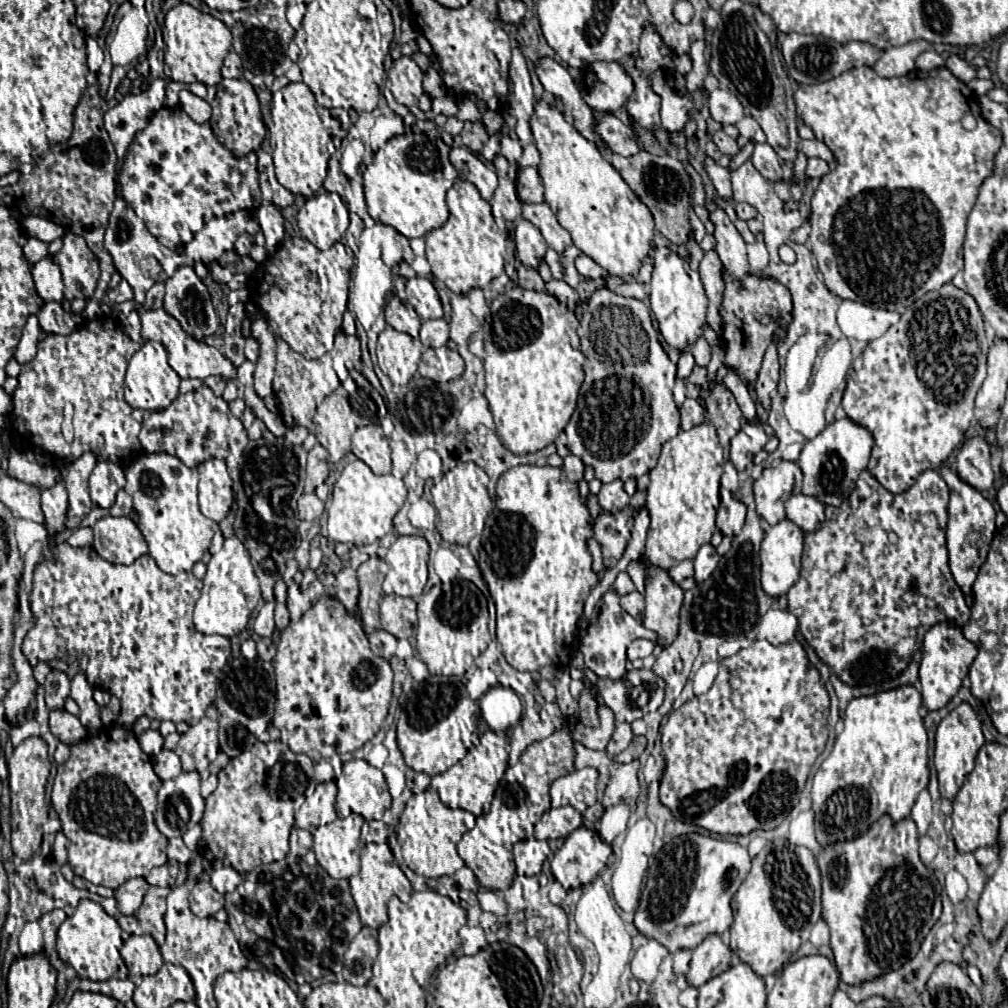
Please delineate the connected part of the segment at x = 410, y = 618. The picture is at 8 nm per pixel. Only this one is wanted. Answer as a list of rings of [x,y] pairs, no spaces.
[[[385,596],[381,602],[381,626],[395,638],[409,638],[417,626],[415,602],[401,596]]]

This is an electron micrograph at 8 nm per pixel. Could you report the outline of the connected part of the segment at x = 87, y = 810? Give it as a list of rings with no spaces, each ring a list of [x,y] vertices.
[[[121,726],[101,728],[97,734],[87,736],[79,744],[71,746],[71,758],[57,766],[53,782],[51,802],[63,824],[63,834],[69,838],[69,866],[73,872],[91,884],[107,886],[117,890],[131,878],[145,878],[151,868],[167,862],[165,848],[167,838],[157,830],[153,814],[157,804],[157,790],[161,780],[153,772],[151,758],[141,750],[133,730]]]

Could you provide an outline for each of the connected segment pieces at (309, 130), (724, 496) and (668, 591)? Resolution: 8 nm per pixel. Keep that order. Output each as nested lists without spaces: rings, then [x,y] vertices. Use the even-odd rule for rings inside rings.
[[[299,82],[299,84],[287,84],[279,92],[275,102],[272,98],[271,117],[275,125],[269,132],[269,142],[273,148],[273,163],[279,184],[283,184],[293,194],[301,194],[305,198],[315,196],[315,192],[319,190],[319,184],[323,186],[323,180],[327,176],[327,162],[340,146],[335,141],[340,140],[341,144],[352,126],[348,111],[343,108],[327,109],[319,106],[313,92],[303,82]]]
[[[721,490],[721,506],[717,512],[717,530],[723,536],[737,536],[745,524],[745,506],[727,490]]]
[[[647,566],[647,590],[645,590],[645,614],[643,626],[657,634],[655,644],[667,648],[679,634],[679,610],[683,604],[683,590],[661,568]]]

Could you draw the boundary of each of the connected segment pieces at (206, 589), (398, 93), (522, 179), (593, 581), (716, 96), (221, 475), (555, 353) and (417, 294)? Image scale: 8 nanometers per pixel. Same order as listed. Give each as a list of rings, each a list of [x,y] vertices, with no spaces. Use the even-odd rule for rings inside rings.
[[[231,536],[225,540],[223,548],[213,554],[213,558],[207,564],[207,574],[203,578],[203,590],[201,598],[195,604],[193,612],[193,624],[203,634],[221,634],[221,636],[235,636],[245,630],[251,612],[257,608],[261,600],[259,590],[259,578],[253,572],[249,552],[241,544],[237,536]]]
[[[403,56],[401,60],[393,62],[393,66],[387,74],[391,80],[391,92],[397,100],[397,104],[413,108],[417,104],[419,96],[423,94],[421,68],[409,56]]]
[[[523,168],[517,172],[517,194],[519,194],[519,200],[525,204],[543,204],[545,202],[537,168]]]
[[[515,466],[497,480],[495,524],[489,542],[481,542],[479,568],[489,584],[496,606],[496,638],[505,660],[519,672],[539,672],[543,666],[565,668],[579,648],[577,622],[583,616],[583,604],[589,592],[599,584],[591,568],[587,538],[593,536],[593,520],[579,496],[577,484],[569,482],[561,468],[553,466]]]
[[[713,90],[709,94],[707,104],[709,104],[709,112],[711,112],[713,120],[721,122],[723,126],[737,124],[745,116],[741,102],[727,90]]]
[[[207,460],[199,464],[199,506],[203,516],[221,522],[233,504],[233,490],[223,460]]]
[[[511,288],[505,294],[499,294],[491,304],[491,332],[485,340],[485,398],[489,402],[491,414],[495,418],[497,436],[507,450],[513,454],[539,452],[545,446],[553,444],[555,438],[567,426],[579,388],[583,384],[583,362],[585,356],[579,350],[577,338],[579,320],[573,312],[563,308],[555,296]]]
[[[415,276],[415,278],[407,280],[405,292],[407,292],[407,302],[415,308],[415,312],[421,316],[421,320],[431,320],[431,318],[443,316],[441,300],[439,300],[439,294],[437,294],[435,286],[431,284],[431,280]]]

